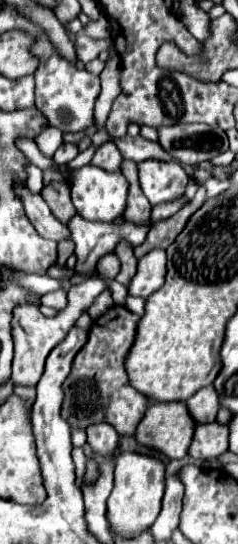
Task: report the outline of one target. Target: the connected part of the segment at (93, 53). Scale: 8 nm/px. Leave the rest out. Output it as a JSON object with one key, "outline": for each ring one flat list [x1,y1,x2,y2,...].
{"outline":[[77,33,74,46,79,61,83,61,83,63,89,63,89,61,95,59,103,49,107,49,105,39,103,39,103,41,93,41,93,39,85,37,83,33]]}

